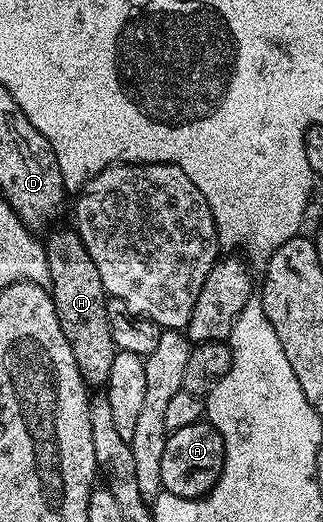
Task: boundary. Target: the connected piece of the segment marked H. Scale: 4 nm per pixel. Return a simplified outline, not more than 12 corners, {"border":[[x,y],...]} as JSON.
{"border":[[78,230],[45,238],[61,332],[88,387],[116,352],[109,295]]}

